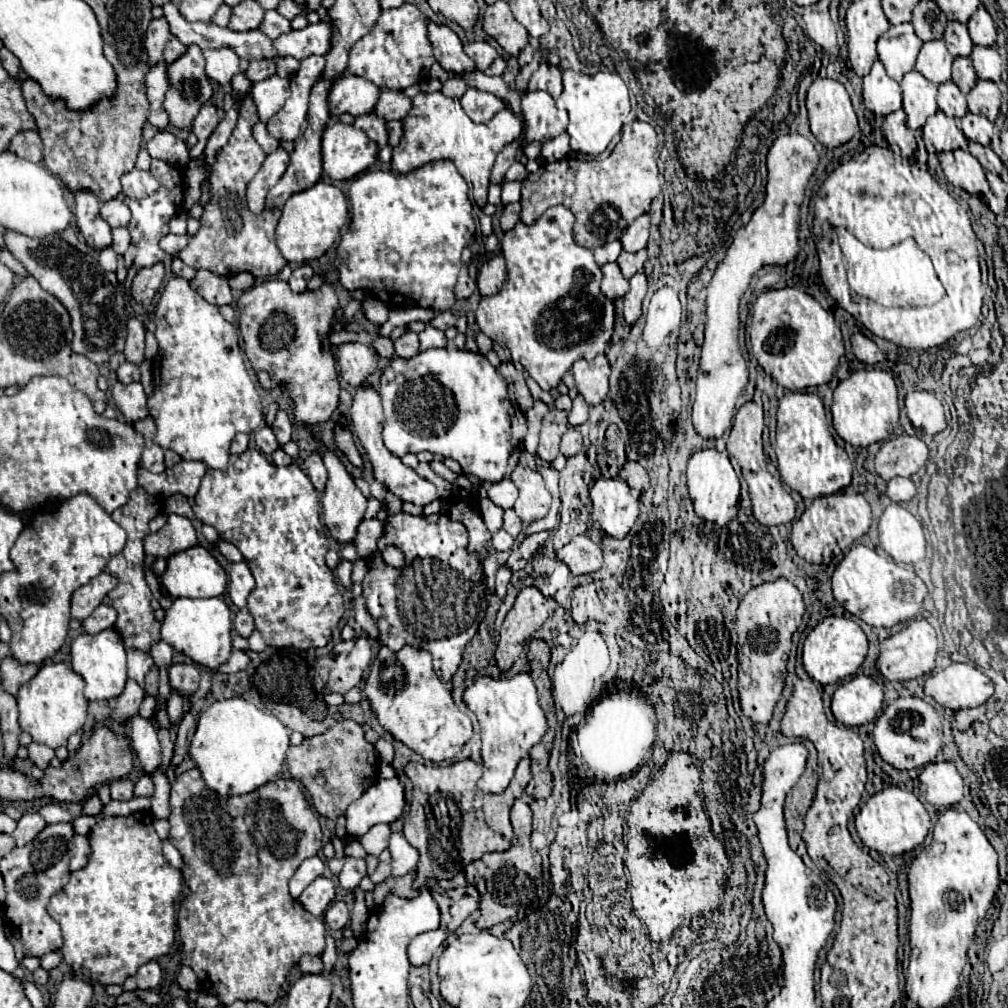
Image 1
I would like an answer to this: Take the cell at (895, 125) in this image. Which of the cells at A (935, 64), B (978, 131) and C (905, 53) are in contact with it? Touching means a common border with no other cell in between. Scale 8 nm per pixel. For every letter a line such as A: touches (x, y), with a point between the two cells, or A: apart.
A: apart
B: apart
C: apart

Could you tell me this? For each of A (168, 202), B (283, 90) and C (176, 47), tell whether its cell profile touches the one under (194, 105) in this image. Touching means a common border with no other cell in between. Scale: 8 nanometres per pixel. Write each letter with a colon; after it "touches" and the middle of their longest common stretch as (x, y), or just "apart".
A: apart
B: apart
C: touches (178, 56)

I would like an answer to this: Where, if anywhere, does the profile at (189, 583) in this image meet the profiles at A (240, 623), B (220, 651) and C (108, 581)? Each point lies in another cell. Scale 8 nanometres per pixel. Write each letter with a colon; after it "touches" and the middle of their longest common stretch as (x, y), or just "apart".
A: apart
B: touches (197, 598)
C: apart

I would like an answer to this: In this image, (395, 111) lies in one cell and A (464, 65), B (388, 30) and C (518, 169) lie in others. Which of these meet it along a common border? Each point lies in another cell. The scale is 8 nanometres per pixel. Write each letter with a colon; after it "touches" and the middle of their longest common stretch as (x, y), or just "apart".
A: apart
B: touches (393, 88)
C: apart

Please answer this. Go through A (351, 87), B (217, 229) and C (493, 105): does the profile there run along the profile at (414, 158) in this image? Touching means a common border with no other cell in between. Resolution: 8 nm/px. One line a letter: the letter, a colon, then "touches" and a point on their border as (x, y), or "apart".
A: apart
B: apart
C: touches (477, 121)

